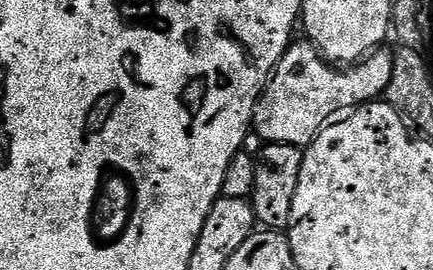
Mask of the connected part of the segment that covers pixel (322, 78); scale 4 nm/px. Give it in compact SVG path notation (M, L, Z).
M310 41L302 42L292 42L288 47L281 57L281 61L272 71L271 80L268 81L263 96L255 106L253 131L254 134L260 135L263 143L288 143L294 147L306 149L319 136L319 132L340 113L350 112L356 107L362 107L364 103L378 100L386 92L389 77L393 77L395 56L390 50L387 52L387 49L376 49L366 59L348 66L346 69L340 69L338 66L328 63Z

